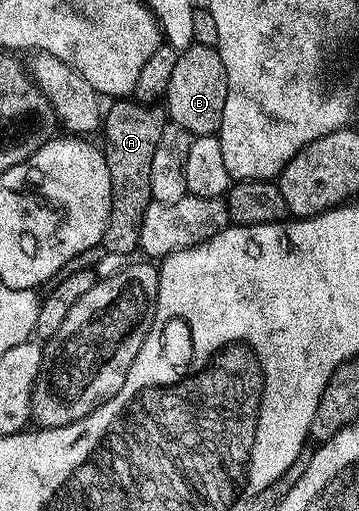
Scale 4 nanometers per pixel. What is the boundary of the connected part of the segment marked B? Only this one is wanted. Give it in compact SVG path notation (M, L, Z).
M192 44L180 51L175 60L175 69L171 71L171 84L167 84L167 92L163 99L168 121L179 124L188 134L194 136L216 135L221 129L223 104L227 104L227 72L223 68L223 60L217 55L216 49L212 46Z

